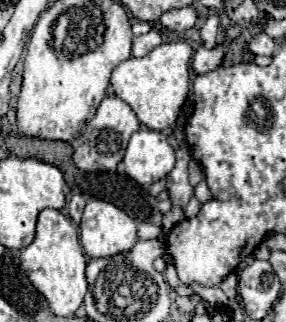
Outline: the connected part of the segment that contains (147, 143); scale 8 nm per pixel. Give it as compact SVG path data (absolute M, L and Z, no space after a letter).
M152 129L136 131L130 137L124 155L126 173L144 187L164 179L172 171L174 161L176 153L168 143L166 133Z

